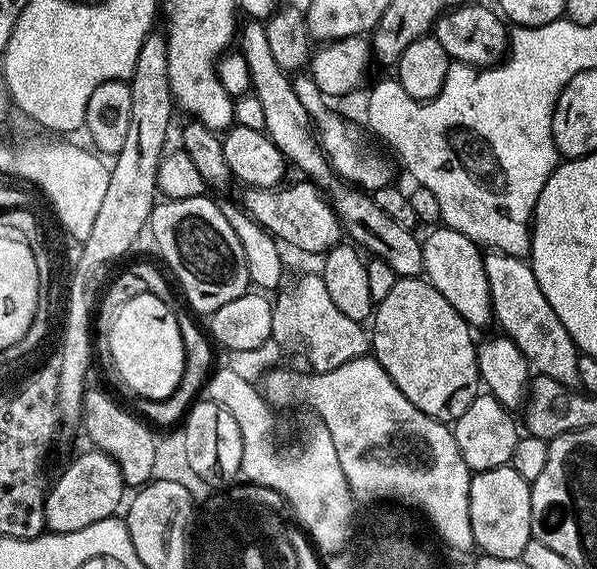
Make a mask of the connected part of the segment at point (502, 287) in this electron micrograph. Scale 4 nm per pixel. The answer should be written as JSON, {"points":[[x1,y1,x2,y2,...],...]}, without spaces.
{"points":[[492,250,484,256,484,270,487,274,488,291,494,320,507,337,523,351,530,368,538,375,574,388,578,381,578,359,581,356,577,345,571,339,567,327,547,302,535,279,532,266,524,259]]}

